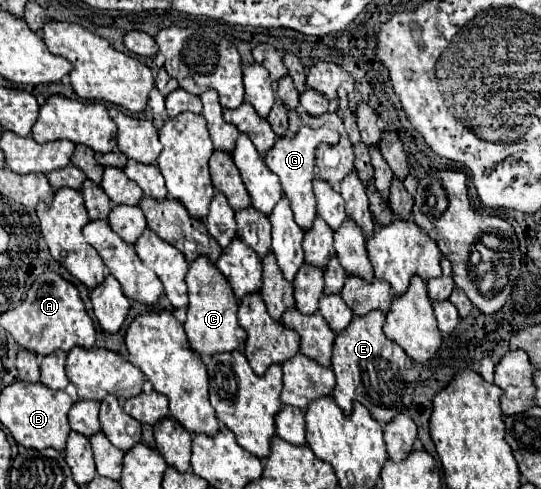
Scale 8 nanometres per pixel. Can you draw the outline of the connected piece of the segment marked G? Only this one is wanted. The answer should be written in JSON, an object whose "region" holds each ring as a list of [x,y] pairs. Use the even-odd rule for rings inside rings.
{"region":[[[303,126],[297,134],[289,134],[289,136],[277,138],[275,148],[271,148],[265,154],[265,164],[269,166],[269,170],[273,170],[279,176],[281,186],[283,186],[283,192],[285,192],[285,196],[291,202],[291,208],[293,208],[293,214],[295,214],[295,222],[303,230],[311,228],[311,224],[313,224],[313,220],[317,216],[317,210],[315,210],[315,194],[313,194],[311,180],[315,176],[315,148],[323,140],[333,140],[333,144],[335,144],[337,142],[337,134],[331,132],[331,130],[327,130],[327,128],[311,130],[311,128]]]}

